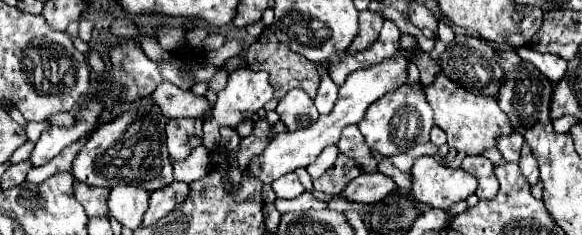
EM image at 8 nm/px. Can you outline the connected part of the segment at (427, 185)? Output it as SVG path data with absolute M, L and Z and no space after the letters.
M420 157L412 167L412 193L420 203L448 211L476 191L476 177L460 167L444 167L434 157Z

